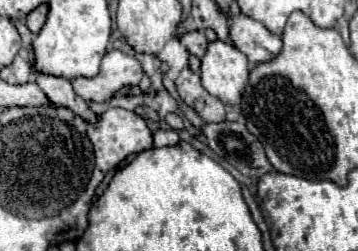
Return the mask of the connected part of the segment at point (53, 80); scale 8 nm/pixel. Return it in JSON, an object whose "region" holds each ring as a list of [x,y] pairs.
{"region":[[[30,49],[30,65],[32,65],[32,79],[38,83],[38,87],[44,91],[44,95],[48,97],[50,103],[54,103],[56,107],[68,107],[70,111],[78,113],[80,117],[84,117],[86,121],[94,121],[96,113],[92,113],[86,105],[86,101],[82,101],[68,79],[64,77],[56,77],[56,75],[48,75],[42,71],[34,69],[34,51]]]}

